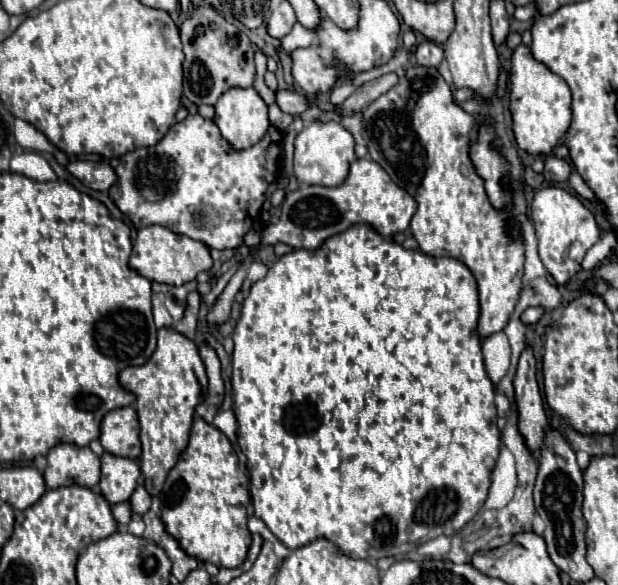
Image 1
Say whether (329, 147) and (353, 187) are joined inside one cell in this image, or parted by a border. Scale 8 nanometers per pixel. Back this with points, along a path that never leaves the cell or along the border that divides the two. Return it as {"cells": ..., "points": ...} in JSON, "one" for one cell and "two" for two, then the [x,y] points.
{"cells":"two","points":[[300,184],[338,187],[339,185],[342,185],[345,182],[345,179],[348,177],[349,174],[350,164],[356,158]]}

